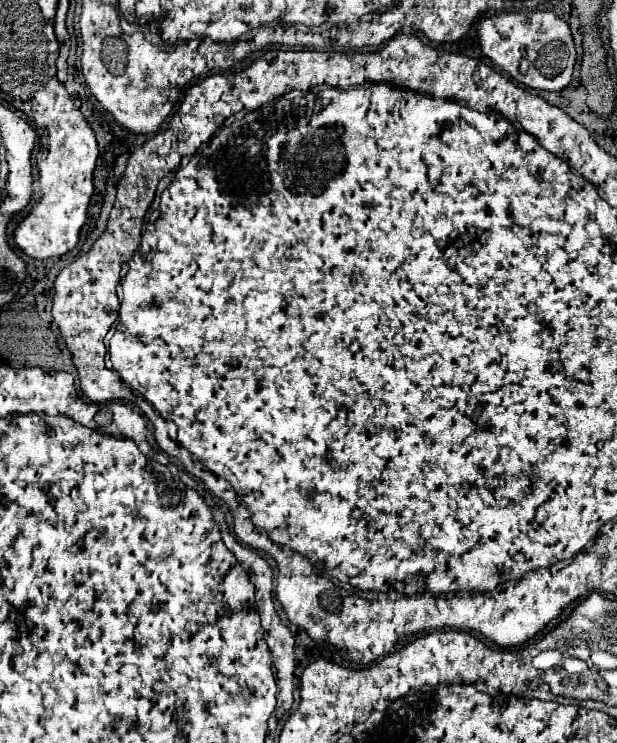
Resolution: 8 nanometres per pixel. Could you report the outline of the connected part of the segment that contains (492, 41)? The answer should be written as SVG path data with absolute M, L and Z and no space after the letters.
M551 10L501 12L477 22L481 50L517 82L535 90L563 90L573 76L575 45L569 24Z

